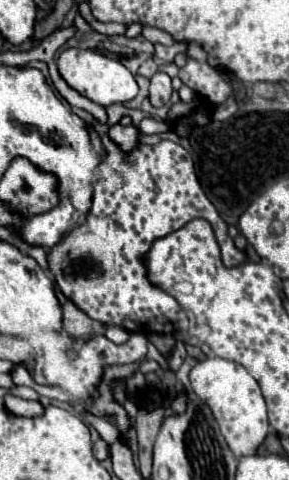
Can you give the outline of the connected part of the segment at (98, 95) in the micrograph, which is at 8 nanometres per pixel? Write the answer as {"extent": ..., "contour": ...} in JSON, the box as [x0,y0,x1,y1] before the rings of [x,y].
{"extent":[57,48,139,106],"contour":[[[67,48],[67,50],[63,50],[59,54],[57,68],[59,68],[61,78],[73,90],[77,90],[81,96],[85,96],[101,106],[123,104],[127,100],[133,100],[137,96],[137,90],[139,90],[133,74],[119,60],[107,58],[94,49]]]}

